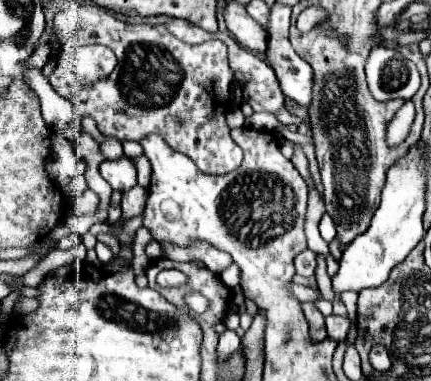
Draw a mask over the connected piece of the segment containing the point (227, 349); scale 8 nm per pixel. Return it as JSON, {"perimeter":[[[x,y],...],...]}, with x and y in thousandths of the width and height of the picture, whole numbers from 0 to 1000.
{"perimeter":[[[522,866],[508,877],[508,908],[503,908],[503,955],[522,955],[541,929],[550,929],[559,913],[559,892],[541,866]]]}

